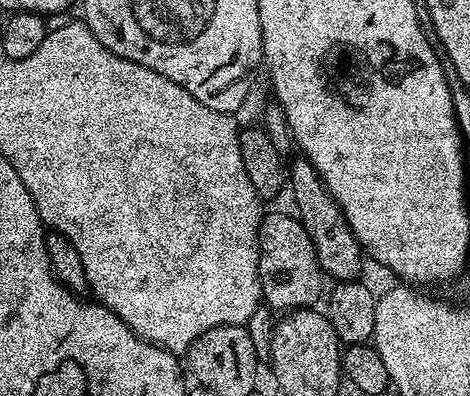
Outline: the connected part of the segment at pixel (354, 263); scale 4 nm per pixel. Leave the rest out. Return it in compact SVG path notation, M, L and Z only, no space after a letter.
M301 155L295 156L289 162L288 193L294 196L293 212L304 227L304 231L308 231L308 239L312 239L312 247L316 247L316 259L320 263L323 274L329 280L331 277L331 282L334 283L359 280L363 276L361 274L363 247L356 239L350 224L344 219L336 199L332 199L328 187L320 179L316 167L312 167L312 163Z

